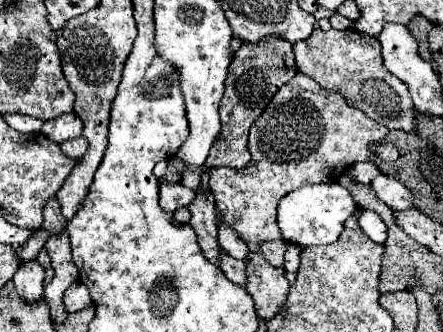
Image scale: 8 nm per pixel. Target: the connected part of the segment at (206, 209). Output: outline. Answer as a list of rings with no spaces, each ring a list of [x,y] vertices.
[[[198,194],[194,202],[188,206],[192,212],[190,226],[198,234],[198,244],[202,248],[202,254],[212,262],[214,266],[220,266],[220,254],[222,248],[218,244],[218,232],[216,232],[216,214],[214,214],[214,198],[212,194]]]

